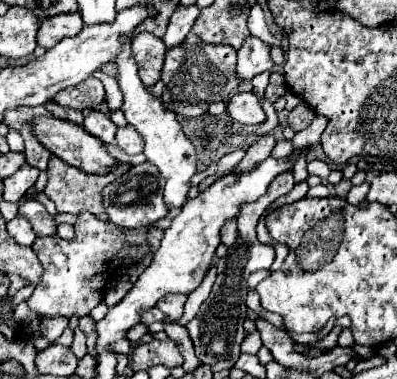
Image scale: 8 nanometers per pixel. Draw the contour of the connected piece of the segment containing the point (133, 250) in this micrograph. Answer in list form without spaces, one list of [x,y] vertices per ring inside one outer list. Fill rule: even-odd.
[[[87,211],[77,217],[75,233],[77,237],[73,241],[65,241],[61,237],[37,237],[31,245],[39,263],[43,265],[43,277],[27,303],[39,317],[89,315],[89,311],[103,301],[107,283],[107,277],[103,273],[107,273],[107,269],[135,265],[149,253],[147,229],[141,231],[141,239],[137,243],[131,243],[129,235],[133,231],[121,231],[121,227],[109,221],[101,221]]]

